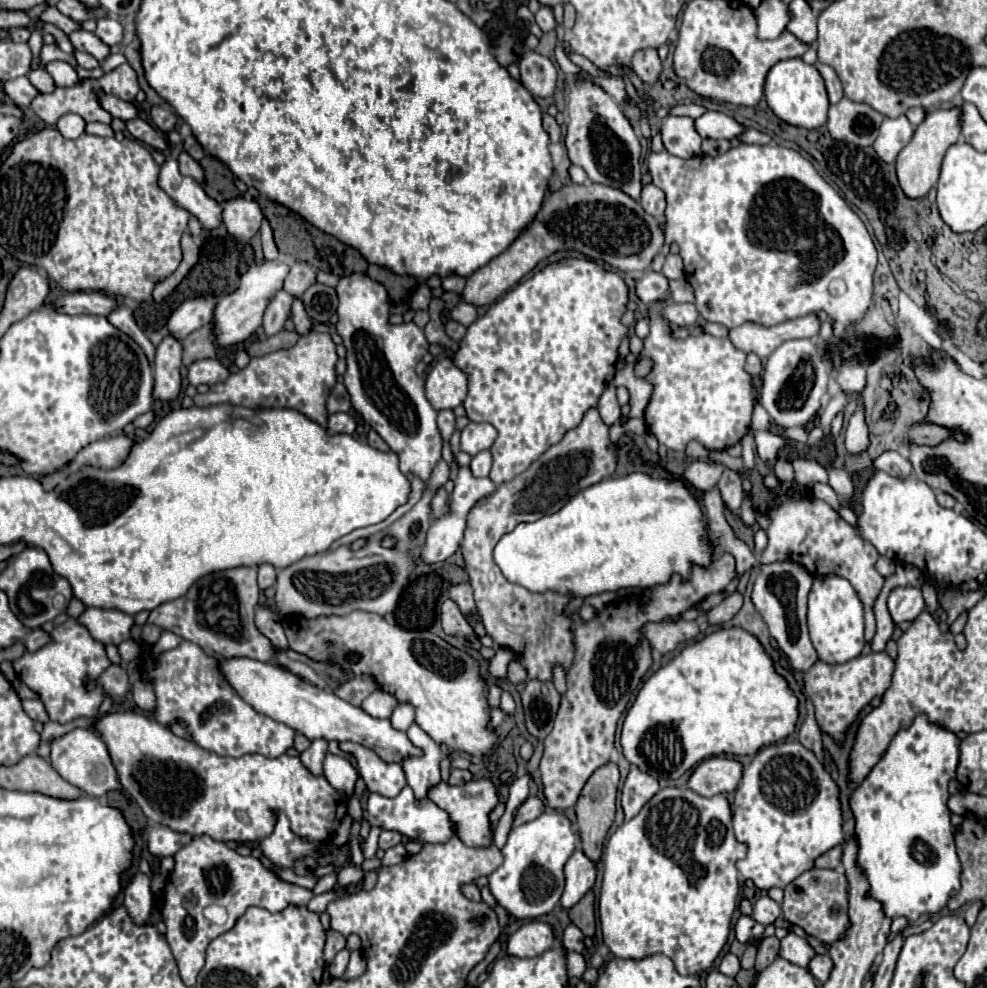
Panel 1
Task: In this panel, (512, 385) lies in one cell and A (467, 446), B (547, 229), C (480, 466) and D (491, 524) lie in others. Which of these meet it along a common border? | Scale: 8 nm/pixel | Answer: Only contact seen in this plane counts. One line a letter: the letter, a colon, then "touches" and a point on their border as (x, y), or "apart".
A: touches (492, 427)
B: touches (514, 286)
C: touches (491, 462)
D: touches (547, 449)

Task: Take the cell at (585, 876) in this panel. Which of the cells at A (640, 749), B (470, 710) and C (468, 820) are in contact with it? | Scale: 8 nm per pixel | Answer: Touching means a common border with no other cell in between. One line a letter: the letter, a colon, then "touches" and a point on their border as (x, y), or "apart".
A: apart
B: apart
C: apart

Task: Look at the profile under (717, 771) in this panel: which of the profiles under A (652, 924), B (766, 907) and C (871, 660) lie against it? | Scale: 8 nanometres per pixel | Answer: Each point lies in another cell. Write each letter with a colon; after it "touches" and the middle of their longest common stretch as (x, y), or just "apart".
A: touches (705, 795)
B: apart
C: apart

